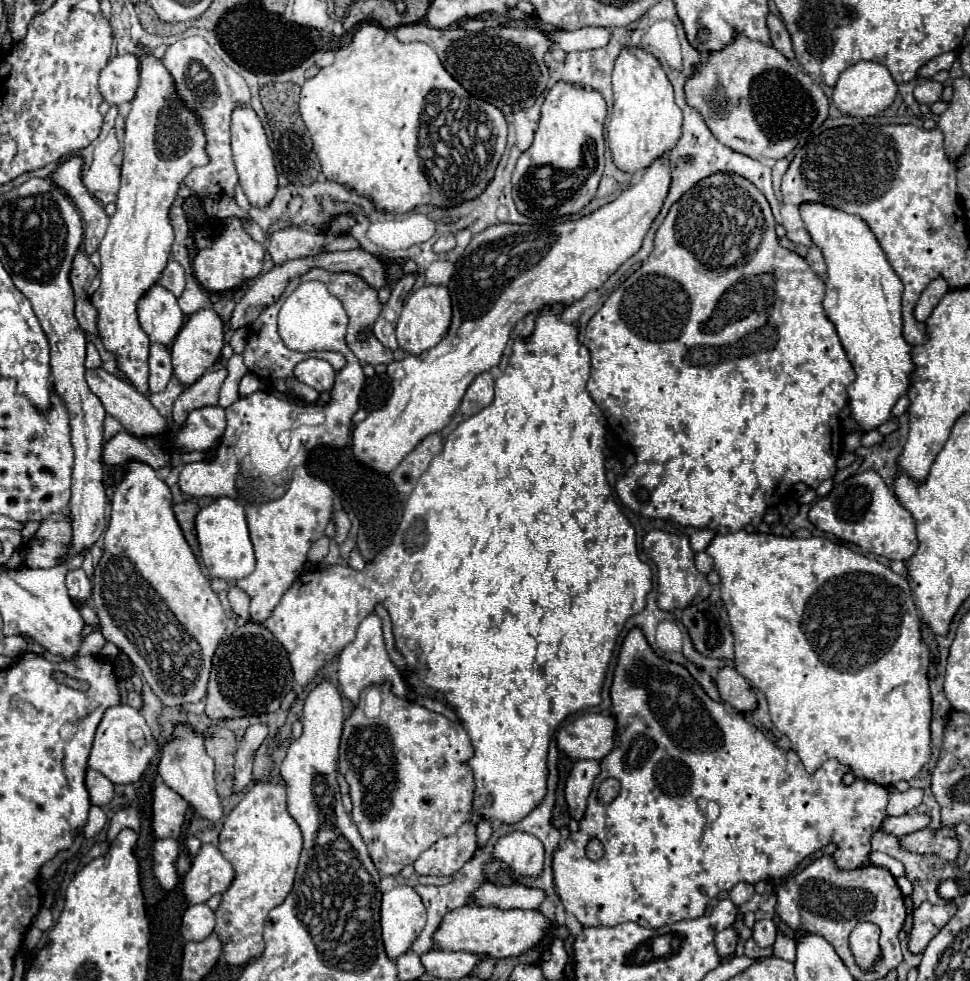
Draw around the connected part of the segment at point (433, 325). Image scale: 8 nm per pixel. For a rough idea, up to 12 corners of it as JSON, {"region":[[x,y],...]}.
{"region":[[422,286],[396,326],[404,352],[422,354],[448,332],[446,286]]}

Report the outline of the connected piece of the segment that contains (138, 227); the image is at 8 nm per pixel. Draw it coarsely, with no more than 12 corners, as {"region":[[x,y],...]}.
{"region":[[140,56],[116,214],[92,294],[98,336],[144,396],[138,300],[174,242],[170,204],[208,164],[170,72]]}

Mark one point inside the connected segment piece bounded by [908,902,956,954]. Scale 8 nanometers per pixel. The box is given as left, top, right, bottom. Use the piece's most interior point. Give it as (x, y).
(928, 919)

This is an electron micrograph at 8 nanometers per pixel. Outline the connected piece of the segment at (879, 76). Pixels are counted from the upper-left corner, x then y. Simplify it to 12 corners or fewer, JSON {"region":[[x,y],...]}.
{"region":[[862,60],[840,74],[832,102],[876,116],[898,86],[886,66]]}

